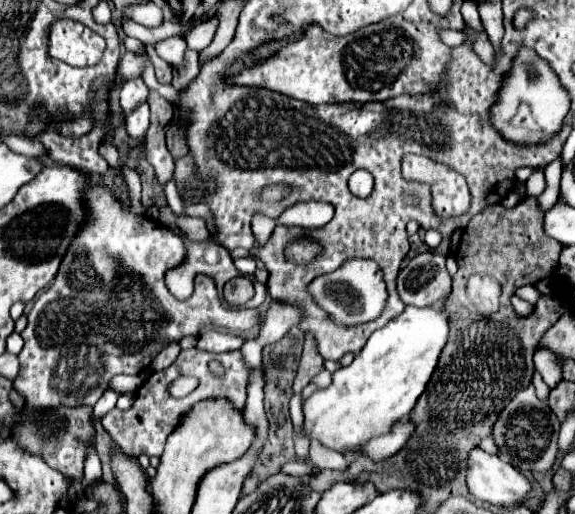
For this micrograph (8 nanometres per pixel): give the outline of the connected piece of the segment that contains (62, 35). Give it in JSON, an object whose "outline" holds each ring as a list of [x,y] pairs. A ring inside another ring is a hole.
{"outline":[[[59,19],[51,25],[49,55],[53,59],[65,61],[71,67],[93,67],[101,61],[103,51],[105,39],[81,23]]]}

